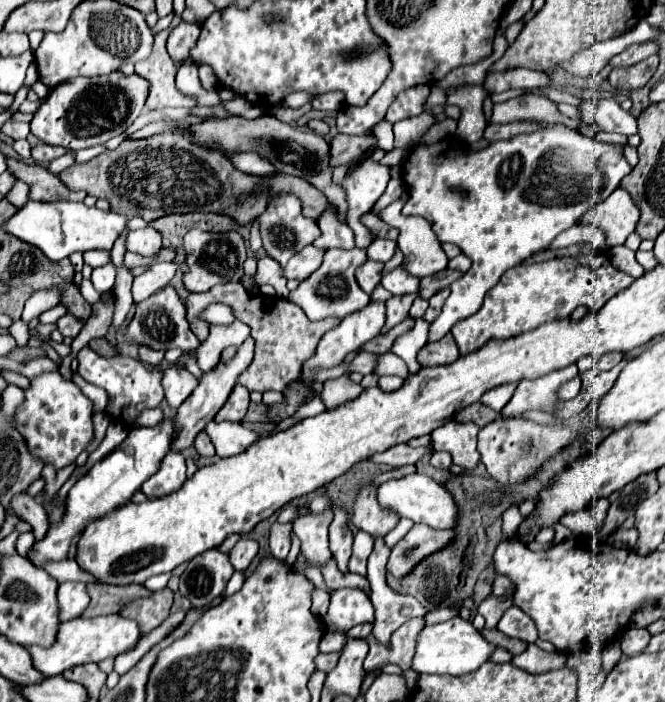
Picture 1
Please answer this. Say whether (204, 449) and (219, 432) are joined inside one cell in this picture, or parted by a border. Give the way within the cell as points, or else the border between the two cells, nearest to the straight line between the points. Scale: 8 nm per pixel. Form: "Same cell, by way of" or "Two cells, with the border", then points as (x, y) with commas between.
Two cells, with the border (205, 430), (208, 433), (208, 436), (211, 438), (213, 445), (215, 446), (216, 454)

